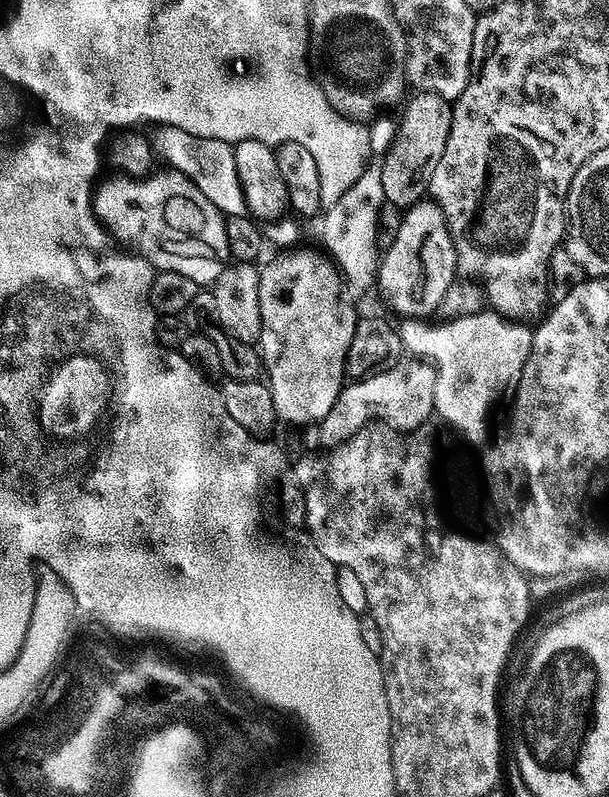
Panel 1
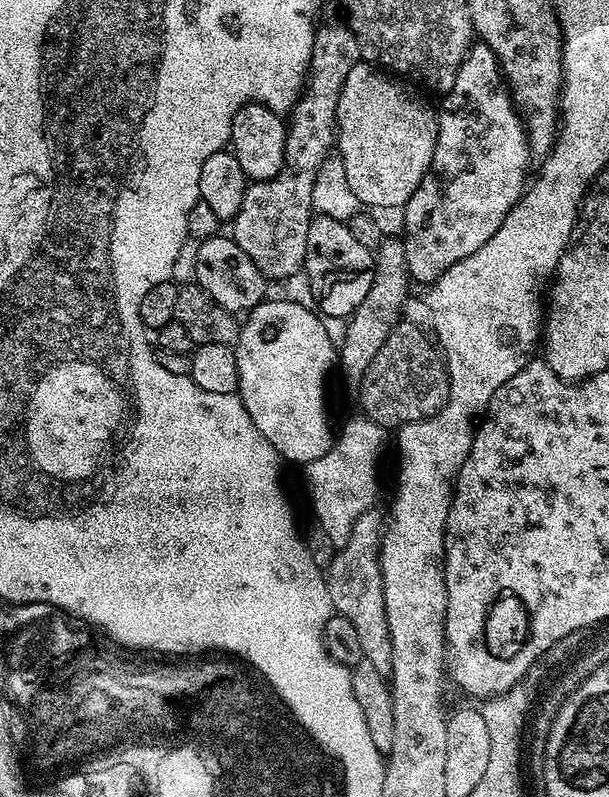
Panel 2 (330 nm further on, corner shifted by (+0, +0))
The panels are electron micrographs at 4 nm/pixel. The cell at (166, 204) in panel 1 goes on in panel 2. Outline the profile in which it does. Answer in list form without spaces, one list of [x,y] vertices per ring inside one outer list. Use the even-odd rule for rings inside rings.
[[[217,234],[199,241],[195,246],[197,247],[195,283],[204,288],[206,294],[210,294],[214,302],[218,302],[218,306],[233,314],[244,314],[257,308],[266,299],[267,292],[264,291],[270,287],[269,281],[258,270],[258,266],[250,262],[246,250],[239,248],[235,240],[227,235]]]

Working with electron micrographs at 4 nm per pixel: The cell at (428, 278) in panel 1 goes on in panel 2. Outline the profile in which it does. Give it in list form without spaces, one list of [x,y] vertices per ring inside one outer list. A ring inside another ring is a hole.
[[[476,42],[469,47],[464,61],[458,66],[458,78],[454,78],[454,86],[449,92],[443,93],[441,100],[444,101],[436,112],[434,158],[418,190],[410,194],[402,209],[402,239],[408,274],[415,283],[417,280],[425,286],[435,284],[440,275],[454,266],[454,262],[470,258],[478,246],[486,246],[486,242],[494,238],[506,214],[510,214],[510,210],[523,196],[529,179],[528,134],[524,131],[523,119],[509,93],[508,81],[504,79],[498,58],[490,46]]]

